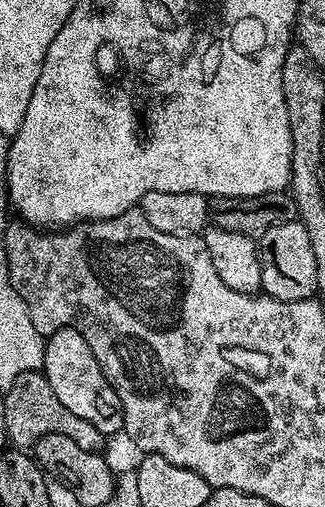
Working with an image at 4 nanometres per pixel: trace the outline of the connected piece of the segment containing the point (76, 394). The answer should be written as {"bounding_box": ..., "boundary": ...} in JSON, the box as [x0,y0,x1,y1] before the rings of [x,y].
{"bounding_box":[43,327,125,437],"boundary":[[[61,327],[45,339],[45,366],[43,374],[55,389],[55,397],[63,404],[63,409],[75,413],[75,417],[83,417],[103,437],[120,432],[125,425],[125,414],[121,408],[115,389],[107,381],[103,369],[99,369],[99,361],[95,361],[95,353],[91,353],[91,345],[79,333],[79,329]]]}

